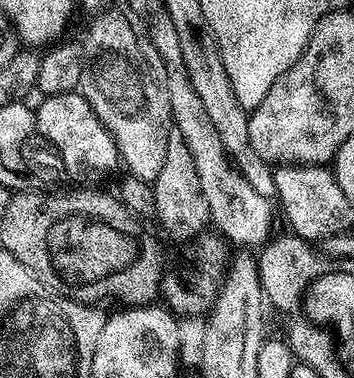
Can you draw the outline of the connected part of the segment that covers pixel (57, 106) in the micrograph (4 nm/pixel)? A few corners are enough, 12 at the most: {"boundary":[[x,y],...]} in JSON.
{"boundary":[[80,91],[45,96],[35,128],[73,176],[118,167]]}

